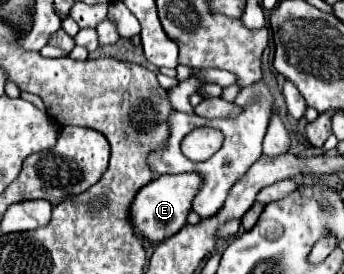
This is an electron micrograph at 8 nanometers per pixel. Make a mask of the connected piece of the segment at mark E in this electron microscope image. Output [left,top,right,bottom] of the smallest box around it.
[131,173,201,241]

